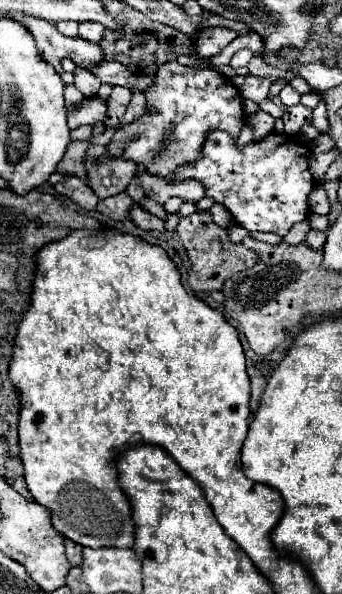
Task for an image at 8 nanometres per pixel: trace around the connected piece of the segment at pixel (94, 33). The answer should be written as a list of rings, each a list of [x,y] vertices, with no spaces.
[[[81,22],[79,24],[79,36],[91,44],[99,44],[103,38],[105,26],[97,24],[97,22]]]

